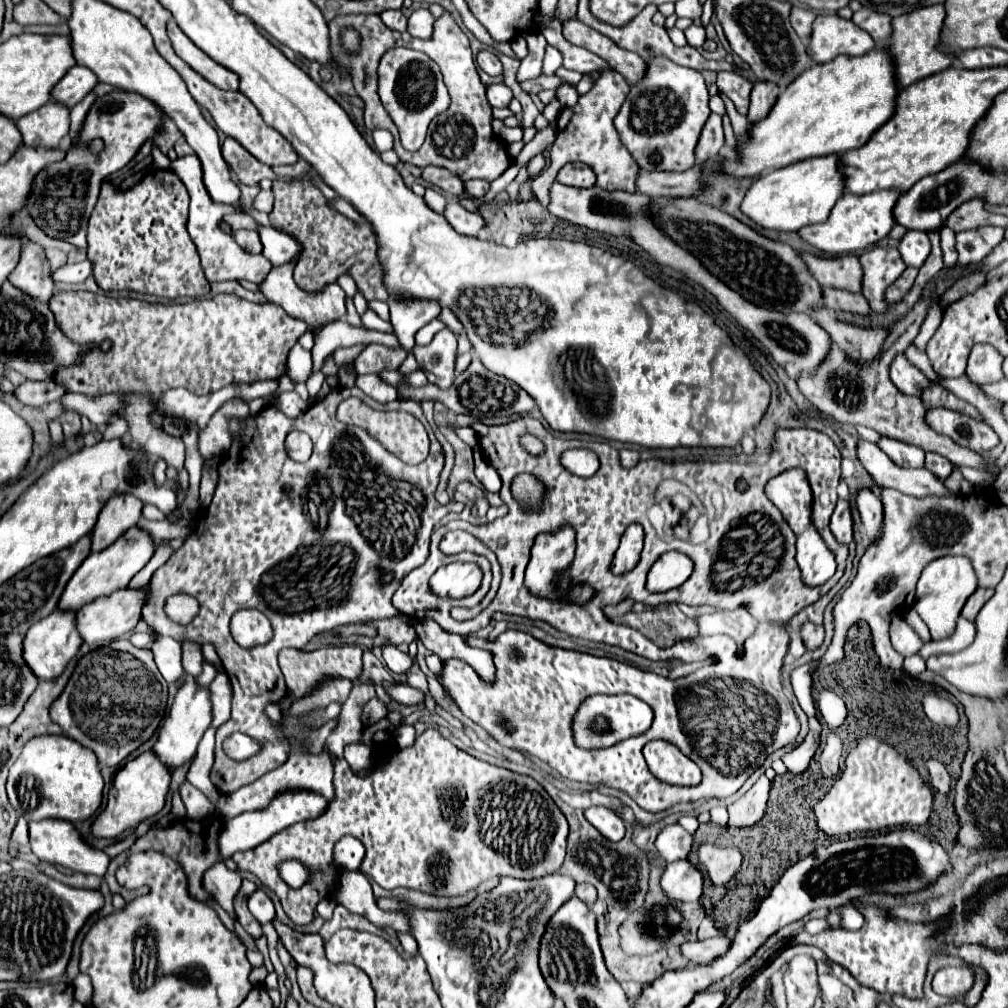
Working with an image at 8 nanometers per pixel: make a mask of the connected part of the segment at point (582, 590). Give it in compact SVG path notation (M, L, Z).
M563 526L559 528L557 532L549 532L549 534L539 534L535 538L535 544L531 548L531 562L527 566L527 574L525 574L524 584L530 590L531 593L536 596L541 596L548 599L564 598L567 600L567 596L571 600L577 600L577 602L587 602L591 598L591 590L585 588L585 586L577 586L573 592L559 593L554 585L555 574L563 568L567 568L571 562L573 562L573 556L575 556L575 532L571 526Z

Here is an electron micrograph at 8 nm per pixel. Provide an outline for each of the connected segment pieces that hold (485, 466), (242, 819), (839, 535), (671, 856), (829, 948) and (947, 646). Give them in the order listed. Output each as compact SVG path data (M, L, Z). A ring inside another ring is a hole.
M480 448L473 450L473 459L475 475L484 488L490 492L499 492L502 485L500 476L490 462L482 459L482 451Z
M285 792L281 796L277 796L269 808L265 810L257 810L257 812L243 812L235 818L231 818L229 822L225 822L225 828L219 836L219 850L225 858L231 858L235 852L245 850L245 846L257 846L265 840L269 840L273 834L277 834L279 830L307 820L307 818L317 818L325 812L327 808L327 800L323 800L323 796L313 794L313 792Z
M841 498L837 502L837 508L831 516L829 528L835 536L835 540L839 540L841 544L851 544L853 540L853 530L851 530L851 512L849 512L849 502L845 498Z
M673 824L673 826L667 826L659 834L655 844L667 862L675 862L675 860L689 856L691 846L693 846L693 834L689 834L683 826Z
M861 900L851 902L857 912L863 914L865 924L859 932L845 932L845 930L829 930L817 936L805 936L805 932L797 934L791 944L813 944L825 952L833 962L847 968L859 984L873 988L880 993L903 994L907 998L921 998L923 996L923 980L929 962L929 948L933 944L935 932L946 926L946 920L936 923L925 922L915 924L901 918L895 918L877 904L863 904Z
M959 618L957 620L957 628L955 632L945 638L945 640L939 640L939 642L927 642L923 646L923 650L919 652L919 656L927 658L927 656L933 656L933 654L951 654L951 652L959 652L963 648L967 648L975 638L975 622L969 622L967 618Z

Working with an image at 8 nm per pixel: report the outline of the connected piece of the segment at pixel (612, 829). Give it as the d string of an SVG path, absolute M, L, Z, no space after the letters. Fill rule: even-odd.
M593 806L593 808L585 810L585 818L601 832L603 838L607 838L611 842L623 840L623 836L625 836L625 822L611 808Z

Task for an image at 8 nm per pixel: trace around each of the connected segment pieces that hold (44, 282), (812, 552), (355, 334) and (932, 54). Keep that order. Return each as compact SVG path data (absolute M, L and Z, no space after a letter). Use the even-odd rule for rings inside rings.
M27 238L23 240L21 262L8 280L15 288L43 302L48 302L55 294L55 282L51 280L51 266L45 258L45 250Z
M799 468L795 470L785 470L783 474L775 476L773 480L767 482L767 498L781 510L781 514L785 516L785 520L789 522L791 530L797 536L797 562L803 574L803 582L807 582L809 586L819 586L823 582L827 582L833 574L835 574L835 556L833 552L825 546L825 542L821 540L819 532L813 526L813 518L811 518L811 486L807 480L807 474Z
M339 320L333 324L323 324L323 328L315 330L315 346L313 346L313 370L321 370L323 360L333 354L337 348L347 348L353 344L369 344L369 342L381 342L399 346L397 338L385 332L367 330L367 328L353 328L347 322Z
M933 4L927 8L917 8L915 12L893 18L893 36L889 38L891 54L895 60L895 76L901 88L919 82L931 74L937 74L949 68L955 60L953 54L941 52L937 46L941 42L941 30L945 20L945 4Z

